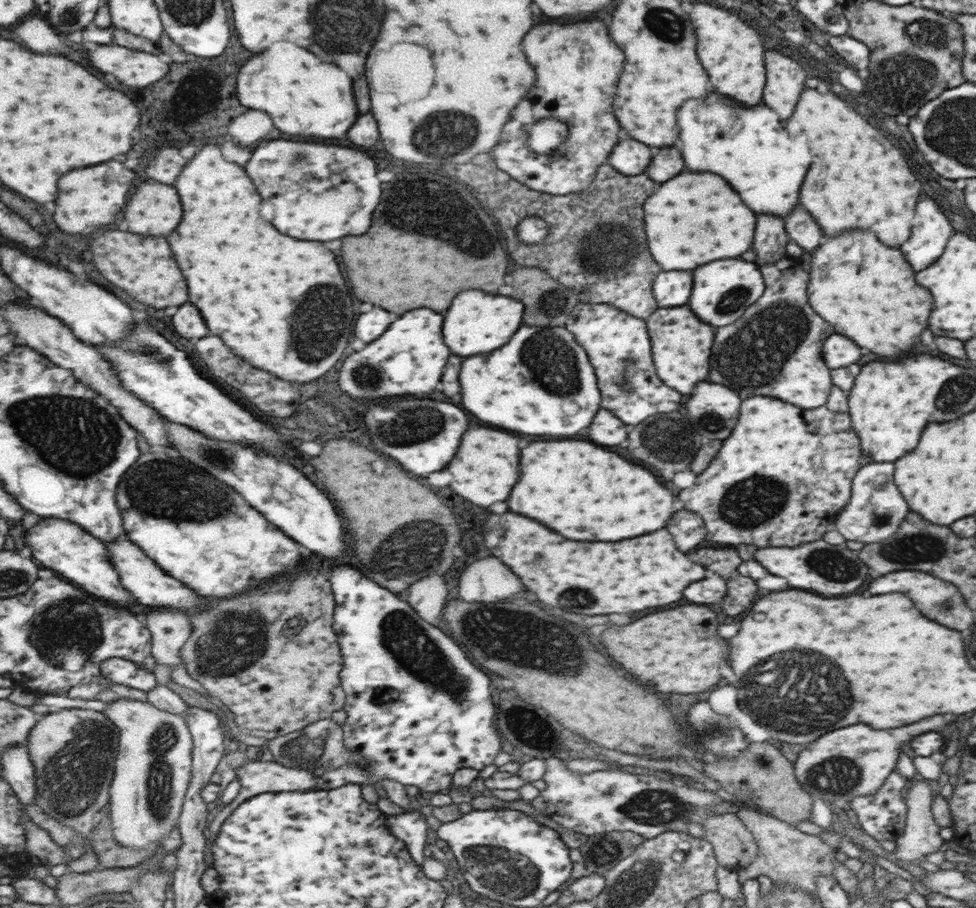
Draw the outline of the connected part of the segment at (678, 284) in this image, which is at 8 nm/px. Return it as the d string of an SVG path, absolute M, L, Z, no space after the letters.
M661 272L657 274L657 286L653 286L653 294L657 294L657 306L681 306L687 302L691 290L691 272Z

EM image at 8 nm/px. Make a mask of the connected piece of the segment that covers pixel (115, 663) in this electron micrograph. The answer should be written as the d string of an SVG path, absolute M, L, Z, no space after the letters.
M109 658L101 664L103 676L111 678L117 686L133 686L145 692L157 688L157 678L153 672L139 668L135 662L125 658Z

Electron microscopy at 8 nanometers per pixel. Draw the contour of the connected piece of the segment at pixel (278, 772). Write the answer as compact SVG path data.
M253 756L253 762L249 762L249 764L245 764L245 766L239 766L239 768L235 768L233 772L235 772L235 780L241 782L241 792L237 794L237 798L235 798L229 806L225 806L223 810L219 810L217 816L215 816L215 818L209 822L209 826L207 826L207 846L205 846L205 866L207 866L207 868L213 868L213 864L215 864L215 860L213 860L213 844L215 844L215 840L219 838L221 826L225 824L225 820L227 820L243 802L249 802L251 798L257 798L257 796L261 796L261 794L283 794L283 792L293 792L293 794L297 794L297 790L299 790L299 792L301 792L301 790L313 792L313 790L317 788L317 782L319 782L319 778L315 778L313 772L309 772L309 770L289 768L289 766L279 764L279 762L275 762L275 760L273 760L273 762L259 762L259 758L255 758L255 756Z

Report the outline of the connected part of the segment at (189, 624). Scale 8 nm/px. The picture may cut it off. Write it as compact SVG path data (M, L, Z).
M157 610L143 620L153 630L153 658L157 664L171 670L185 666L181 650L195 632L193 616L179 610Z

